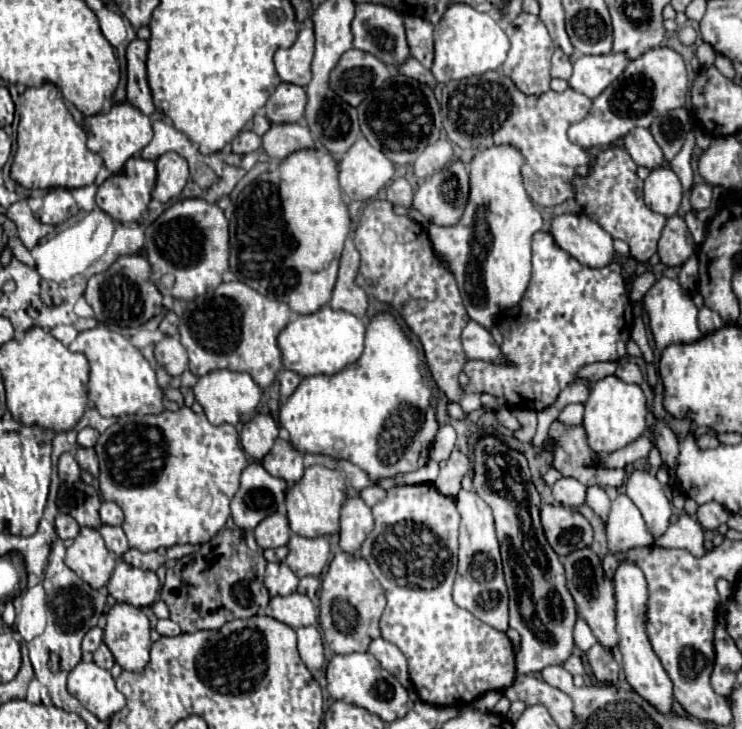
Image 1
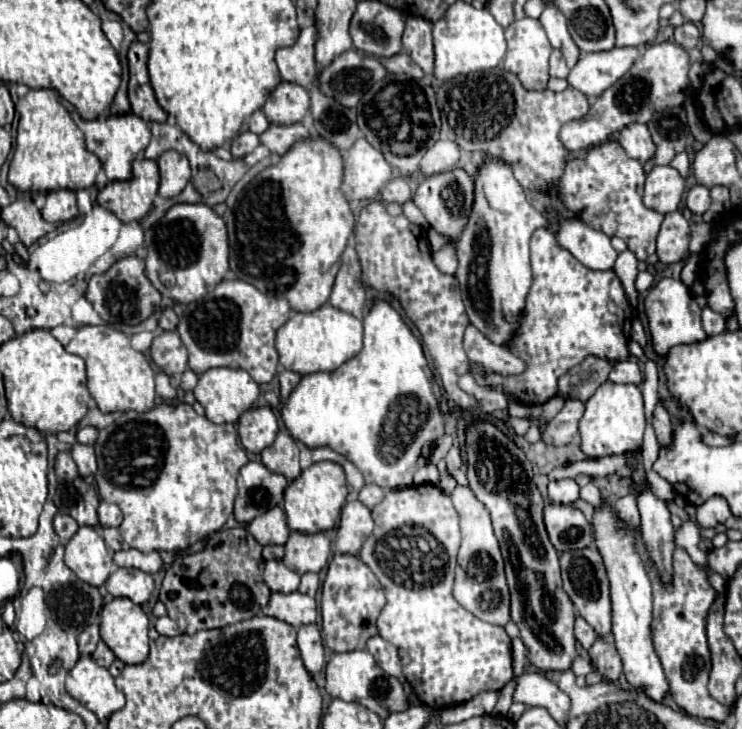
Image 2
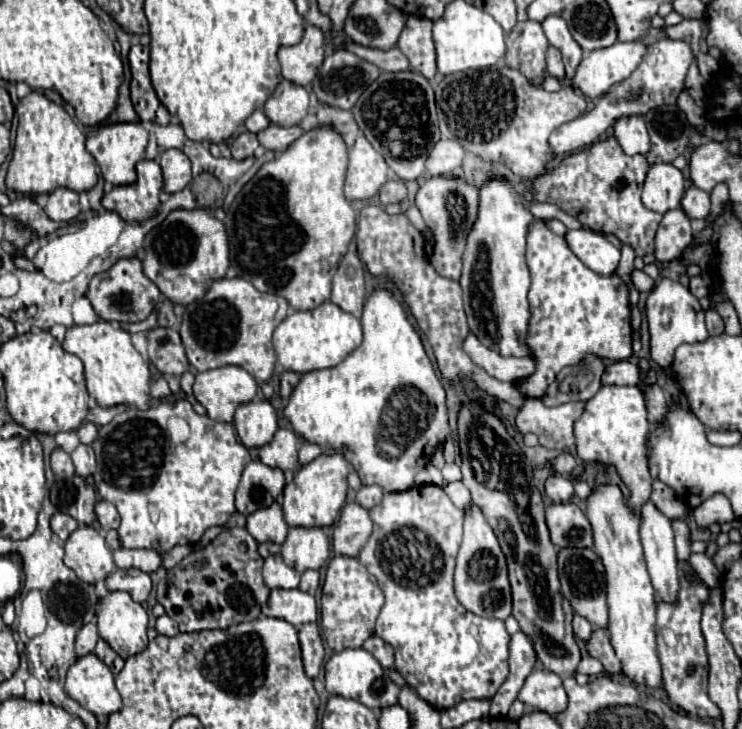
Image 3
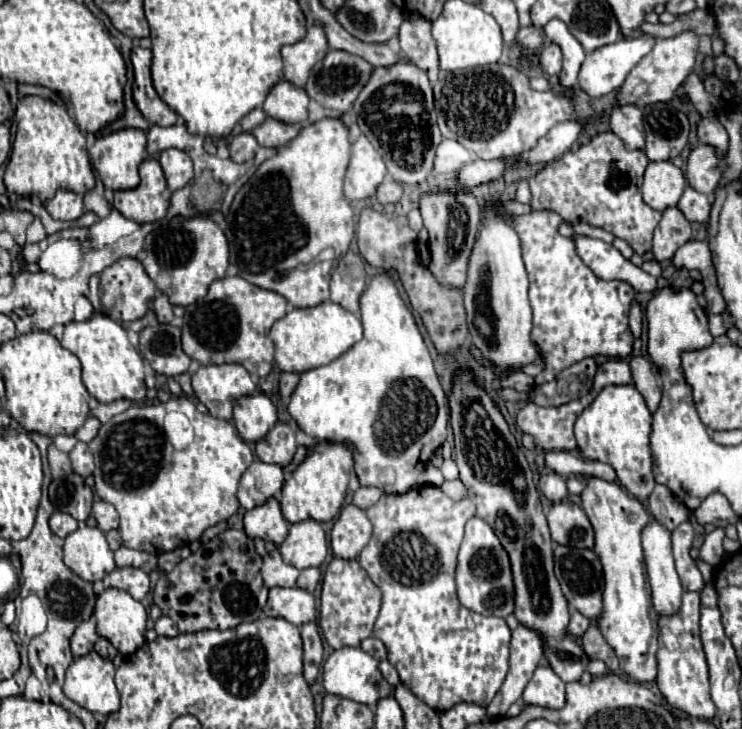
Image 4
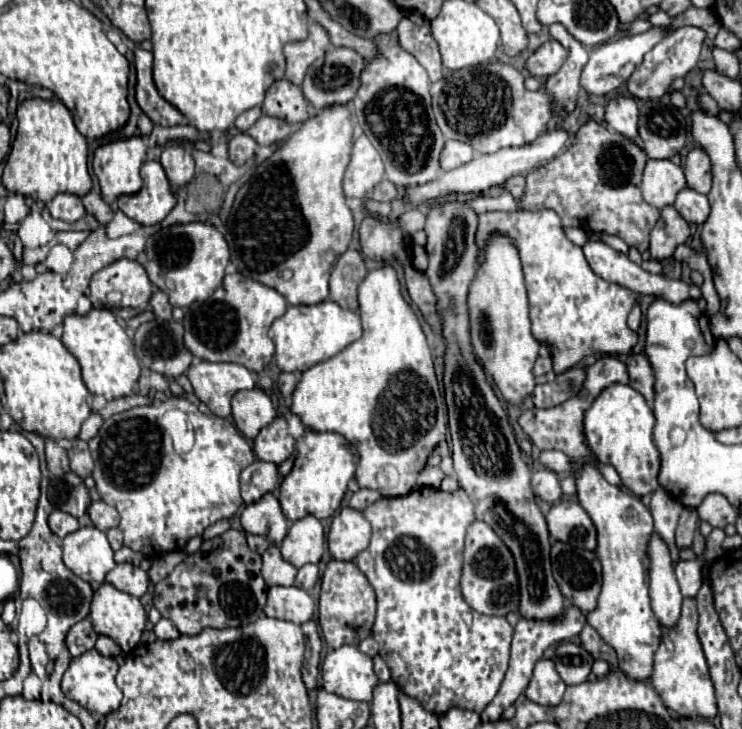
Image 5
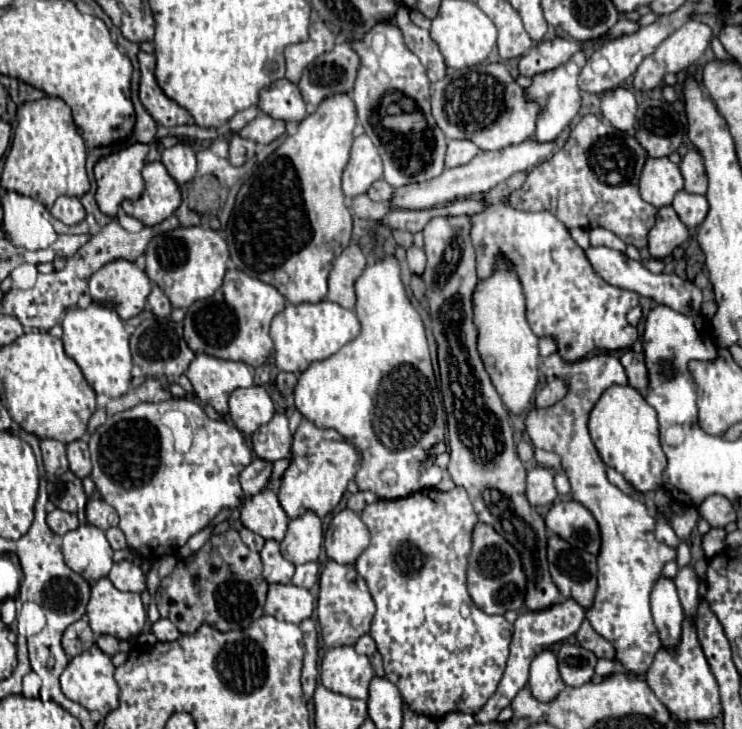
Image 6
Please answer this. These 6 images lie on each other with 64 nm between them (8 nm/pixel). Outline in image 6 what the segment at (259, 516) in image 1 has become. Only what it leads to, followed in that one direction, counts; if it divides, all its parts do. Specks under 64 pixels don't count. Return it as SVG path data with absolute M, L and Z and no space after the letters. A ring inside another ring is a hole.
M254 458L242 472L240 472L240 484L244 490L244 496L250 498L254 494L258 494L260 490L264 490L264 486L268 484L272 472L272 462L262 460L262 458Z

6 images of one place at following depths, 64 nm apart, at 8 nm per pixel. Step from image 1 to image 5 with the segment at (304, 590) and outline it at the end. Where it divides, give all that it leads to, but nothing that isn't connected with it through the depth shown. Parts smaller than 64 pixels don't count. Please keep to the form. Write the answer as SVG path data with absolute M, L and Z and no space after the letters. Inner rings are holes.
M304 564L302 568L298 568L294 586L300 586L304 590L312 590L316 580L318 580L318 566L316 564Z

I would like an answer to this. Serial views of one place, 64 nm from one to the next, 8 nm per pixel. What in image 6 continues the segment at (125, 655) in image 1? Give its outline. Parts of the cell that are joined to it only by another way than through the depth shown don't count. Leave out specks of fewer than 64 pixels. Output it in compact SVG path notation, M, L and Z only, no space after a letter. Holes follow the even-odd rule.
M108 578L98 580L90 590L90 602L86 606L86 616L90 622L90 628L94 636L110 634L120 640L132 640L140 634L144 622L146 622L146 610L142 606L138 592L122 592L114 588L114 584Z

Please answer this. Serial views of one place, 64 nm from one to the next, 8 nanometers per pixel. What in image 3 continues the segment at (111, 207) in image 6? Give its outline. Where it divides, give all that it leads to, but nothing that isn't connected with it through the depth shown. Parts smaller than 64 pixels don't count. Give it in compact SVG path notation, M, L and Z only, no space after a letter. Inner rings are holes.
M112 124L100 126L94 136L86 140L86 150L94 156L102 178L112 186L134 184L136 180L136 162L144 158L144 150L148 144L148 132L142 124Z

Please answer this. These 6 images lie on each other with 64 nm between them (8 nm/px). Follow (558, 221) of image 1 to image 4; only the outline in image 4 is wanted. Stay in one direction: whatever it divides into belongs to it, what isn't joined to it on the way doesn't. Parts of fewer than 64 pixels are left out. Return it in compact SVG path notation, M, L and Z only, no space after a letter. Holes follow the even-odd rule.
M576 236L576 248L584 264L602 280L628 282L636 292L654 292L658 280L626 260L612 244L596 238Z

